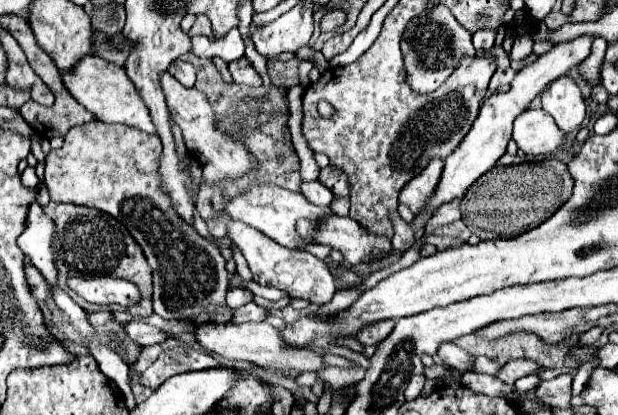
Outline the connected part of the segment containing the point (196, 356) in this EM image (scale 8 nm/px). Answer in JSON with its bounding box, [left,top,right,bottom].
[140,345,218,389]

